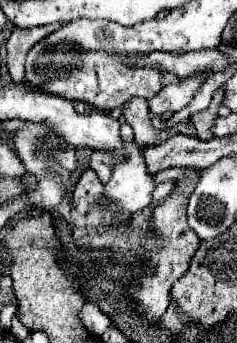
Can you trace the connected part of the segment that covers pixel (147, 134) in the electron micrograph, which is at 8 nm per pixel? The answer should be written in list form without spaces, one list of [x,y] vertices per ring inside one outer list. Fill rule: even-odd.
[[[135,97],[126,102],[123,105],[123,116],[133,129],[134,141],[141,147],[159,145],[176,133],[190,133],[190,127],[186,123],[178,123],[168,131],[154,127],[151,123],[147,100],[144,98]],[[157,135],[158,139],[156,139]]]

